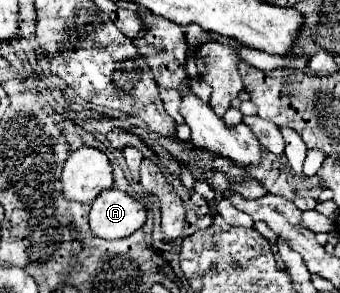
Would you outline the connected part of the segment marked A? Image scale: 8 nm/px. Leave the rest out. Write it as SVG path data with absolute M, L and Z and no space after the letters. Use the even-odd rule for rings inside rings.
M105 189L103 193L99 193L89 213L91 231L101 239L127 237L141 229L145 221L145 205L141 205L121 189Z

